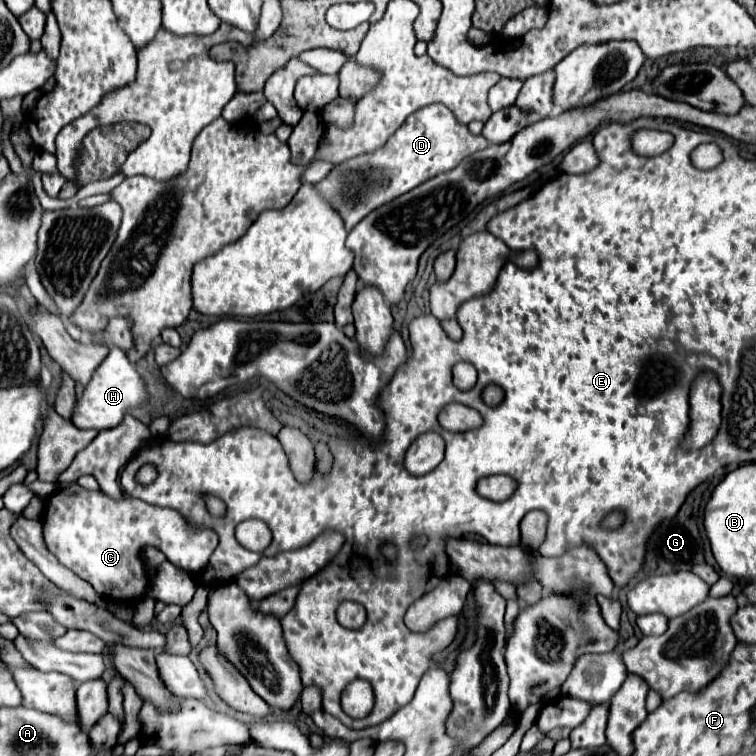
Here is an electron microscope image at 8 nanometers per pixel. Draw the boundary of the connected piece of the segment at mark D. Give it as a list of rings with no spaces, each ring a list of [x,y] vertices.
[[[431,104],[413,112],[383,148],[337,164],[331,174],[317,184],[317,190],[339,210],[345,228],[351,230],[371,210],[417,188],[437,174],[453,170],[461,160],[487,146],[489,142],[481,134],[473,136],[465,124],[455,120],[455,114],[447,106]]]

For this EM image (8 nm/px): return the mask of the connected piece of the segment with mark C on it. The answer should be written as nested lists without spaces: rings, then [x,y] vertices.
[[[73,484],[67,490],[59,490],[47,500],[45,520],[47,522],[45,522],[43,534],[45,534],[47,548],[59,558],[63,566],[71,568],[77,576],[87,580],[91,586],[95,586],[95,590],[101,596],[109,600],[131,602],[131,600],[139,600],[141,596],[145,596],[145,586],[149,580],[145,578],[146,566],[141,555],[143,546],[159,548],[167,556],[167,560],[171,560],[173,564],[179,564],[181,568],[197,576],[203,572],[213,550],[217,548],[217,534],[213,530],[189,530],[181,514],[175,510],[151,506],[143,500],[129,498],[129,496],[125,500],[112,500],[103,496],[99,490],[91,492],[91,490],[81,488],[79,484]]]

